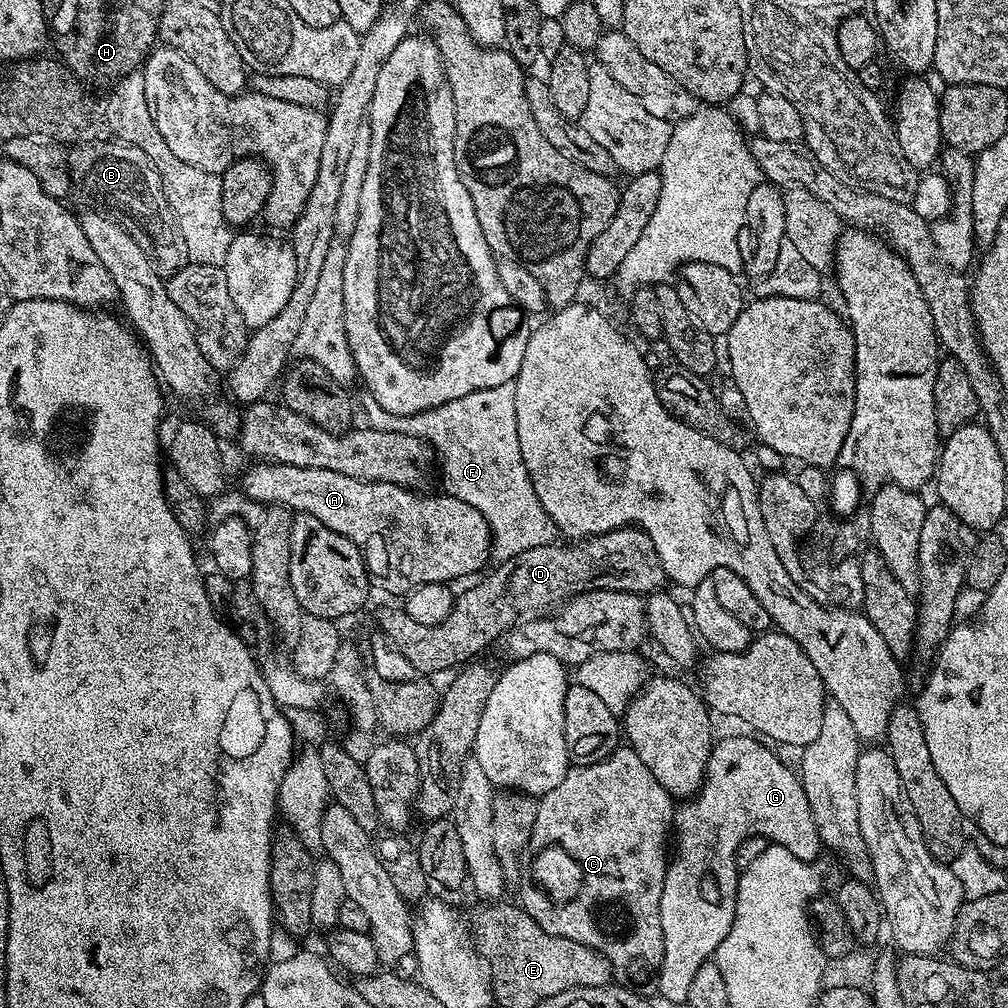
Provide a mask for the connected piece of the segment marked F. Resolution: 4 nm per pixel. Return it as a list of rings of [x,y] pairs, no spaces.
[[[515,383],[466,394],[462,398],[454,398],[454,402],[446,402],[425,412],[415,412],[412,416],[395,416],[372,402],[369,403],[367,423],[378,430],[405,432],[408,436],[416,436],[431,445],[439,459],[440,456],[444,459],[443,491],[454,498],[462,498],[462,502],[470,502],[470,506],[474,506],[474,510],[478,510],[478,514],[486,518],[488,527],[492,530],[490,556],[493,561],[509,560],[522,554],[522,550],[534,550],[534,546],[553,543],[552,520],[546,510],[542,510],[538,494],[534,494],[526,462],[522,462],[522,446],[518,446]]]

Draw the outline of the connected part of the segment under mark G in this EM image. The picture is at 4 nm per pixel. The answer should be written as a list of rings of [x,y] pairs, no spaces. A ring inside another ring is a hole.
[[[755,735],[748,736],[728,736],[725,740],[717,739],[712,746],[712,753],[708,759],[708,765],[704,771],[704,781],[700,787],[700,791],[695,796],[685,799],[684,804],[675,809],[674,812],[674,844],[676,840],[676,856],[674,855],[668,861],[668,869],[666,870],[666,878],[662,882],[662,896],[660,898],[660,922],[662,924],[662,966],[654,981],[654,988],[660,991],[660,996],[664,1000],[669,1000],[672,1004],[683,1005],[690,994],[690,982],[694,982],[694,974],[698,974],[698,966],[702,966],[709,961],[709,958],[715,953],[716,948],[722,942],[722,938],[726,938],[726,934],[730,934],[730,926],[734,926],[734,914],[736,913],[736,882],[738,879],[738,865],[736,862],[736,851],[738,846],[746,838],[751,836],[764,836],[767,840],[778,846],[782,846],[786,850],[790,850],[790,854],[794,854],[794,858],[802,858],[809,862],[815,861],[816,855],[822,852],[820,843],[820,835],[818,834],[818,826],[814,822],[814,814],[810,810],[810,802],[806,798],[806,790],[800,784],[800,777],[795,771],[792,772],[767,748],[769,745],[763,739],[757,738]]]

